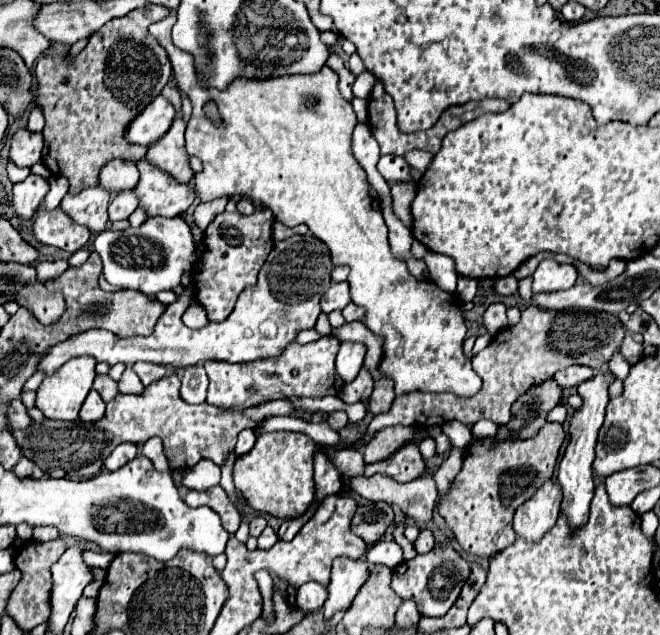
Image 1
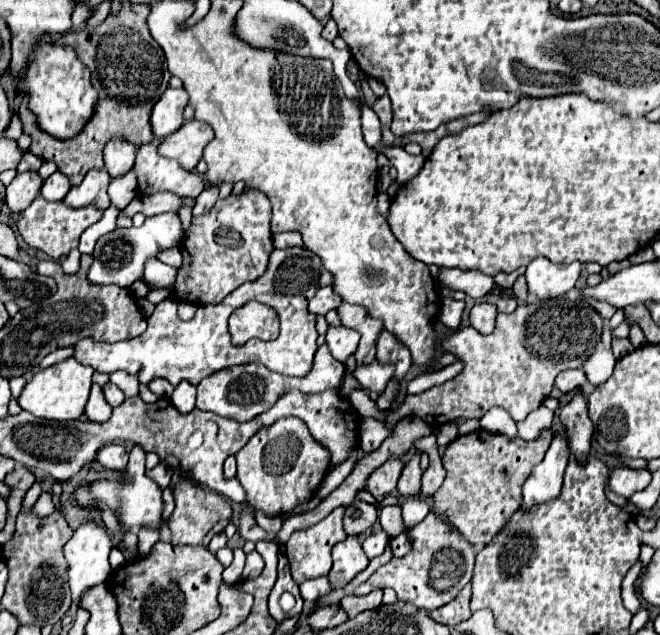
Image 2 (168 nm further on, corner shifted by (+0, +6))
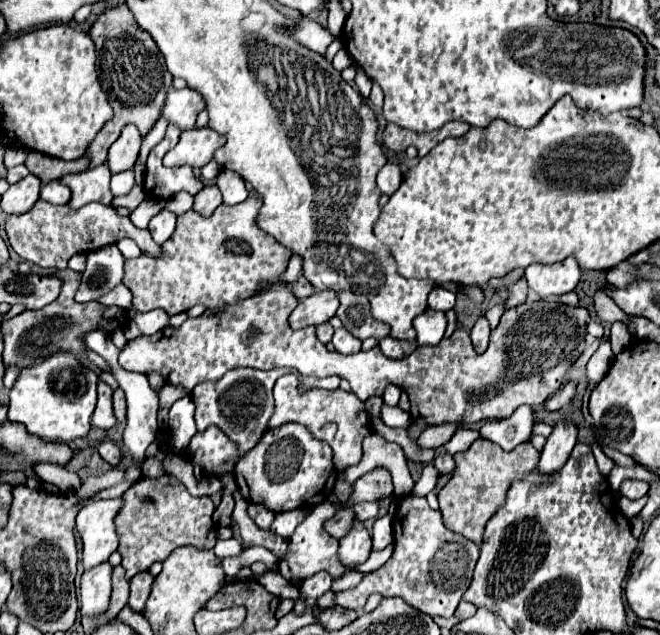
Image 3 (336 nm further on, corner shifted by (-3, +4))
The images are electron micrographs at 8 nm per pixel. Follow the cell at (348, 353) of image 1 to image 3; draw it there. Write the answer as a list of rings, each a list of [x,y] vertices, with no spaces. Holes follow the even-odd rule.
[[[344,327],[336,329],[336,333],[332,337],[332,343],[334,343],[334,347],[336,347],[338,353],[346,353],[346,355],[348,353],[358,353],[360,347],[362,347],[362,341],[356,339],[356,337],[352,337]]]

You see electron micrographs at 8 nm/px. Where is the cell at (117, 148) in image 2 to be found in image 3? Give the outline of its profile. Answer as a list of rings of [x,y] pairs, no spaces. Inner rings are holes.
[[[128,125],[124,127],[122,135],[112,143],[112,147],[108,149],[108,167],[112,173],[120,173],[126,169],[132,169],[136,159],[138,159],[138,151],[142,145],[142,135],[138,133],[136,127]]]

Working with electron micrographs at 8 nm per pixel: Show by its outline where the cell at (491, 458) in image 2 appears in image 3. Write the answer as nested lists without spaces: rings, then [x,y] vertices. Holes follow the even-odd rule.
[[[476,439],[470,445],[470,449],[454,455],[454,459],[456,459],[454,475],[438,495],[442,521],[450,531],[460,533],[466,539],[480,545],[486,521],[496,513],[498,507],[504,505],[510,483],[514,479],[528,475],[538,465],[540,453],[534,449],[530,441],[520,443],[512,451],[504,451],[502,447],[498,447],[488,439]]]

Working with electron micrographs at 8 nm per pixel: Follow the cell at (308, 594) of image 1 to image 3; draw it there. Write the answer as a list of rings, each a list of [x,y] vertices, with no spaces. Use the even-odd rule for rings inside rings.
[[[318,571],[316,575],[312,575],[312,577],[308,577],[308,579],[302,581],[300,593],[304,597],[308,597],[310,601],[314,601],[316,597],[324,595],[330,589],[330,585],[332,585],[332,577],[328,573],[324,573],[324,571]]]

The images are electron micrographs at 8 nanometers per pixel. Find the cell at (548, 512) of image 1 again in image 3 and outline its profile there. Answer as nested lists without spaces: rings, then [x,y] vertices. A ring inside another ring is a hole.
[[[560,419],[554,425],[554,429],[546,441],[546,447],[540,455],[538,471],[542,475],[550,475],[552,471],[558,471],[566,463],[570,451],[574,449],[576,437],[578,437],[578,427],[574,425],[574,421]]]

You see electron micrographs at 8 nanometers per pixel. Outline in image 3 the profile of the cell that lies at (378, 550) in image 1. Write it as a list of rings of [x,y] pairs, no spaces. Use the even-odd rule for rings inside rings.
[[[392,515],[380,517],[374,521],[374,529],[372,529],[372,549],[380,551],[384,547],[388,547],[394,541],[394,531],[392,531]]]

